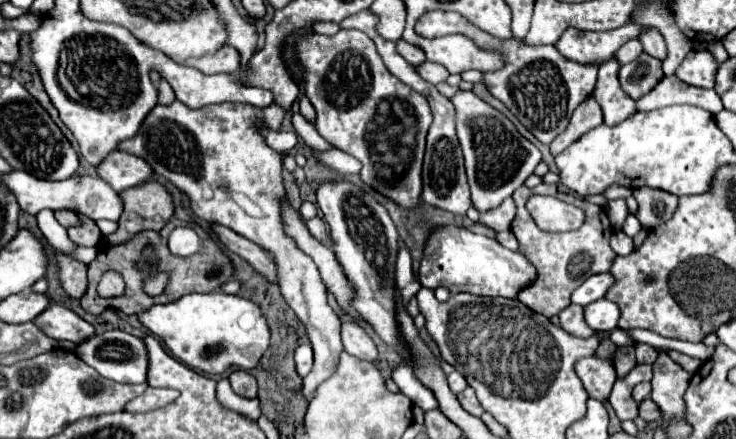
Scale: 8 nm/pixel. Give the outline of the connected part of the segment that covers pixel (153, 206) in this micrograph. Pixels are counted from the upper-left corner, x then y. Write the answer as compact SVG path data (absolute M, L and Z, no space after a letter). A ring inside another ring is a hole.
M145 181L137 187L125 189L119 193L123 199L125 211L119 219L119 229L111 233L107 245L117 245L133 237L143 229L159 231L173 215L173 201L167 189L157 181Z

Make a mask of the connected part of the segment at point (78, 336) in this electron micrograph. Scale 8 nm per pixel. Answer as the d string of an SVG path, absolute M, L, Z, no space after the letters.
M49 305L41 315L33 319L33 323L51 339L67 339L73 343L81 343L95 333L93 325L83 321L77 313L61 305Z

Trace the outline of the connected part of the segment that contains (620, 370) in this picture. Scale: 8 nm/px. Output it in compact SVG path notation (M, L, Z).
M627 345L627 347L619 347L615 353L615 371L617 375L627 375L637 363L635 363L635 345Z

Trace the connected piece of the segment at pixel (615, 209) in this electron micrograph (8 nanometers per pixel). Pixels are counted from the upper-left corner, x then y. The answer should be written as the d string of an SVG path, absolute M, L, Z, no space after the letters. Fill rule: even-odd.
M615 199L615 201L607 203L607 217L615 229L621 229L627 215L629 215L629 211L625 205L625 199Z

